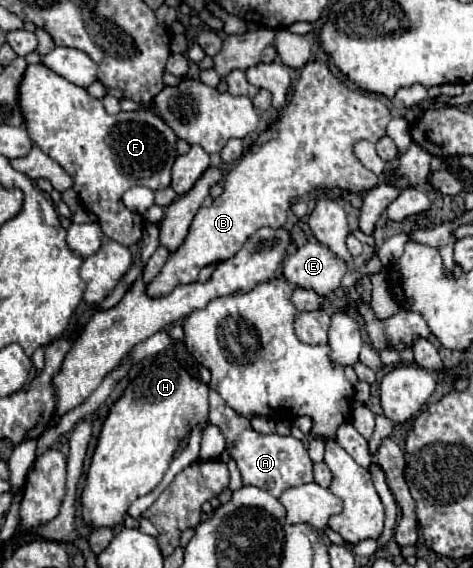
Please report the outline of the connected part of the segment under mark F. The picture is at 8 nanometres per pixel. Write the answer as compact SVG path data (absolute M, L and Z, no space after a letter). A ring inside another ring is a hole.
M42 63L26 67L26 73L22 75L22 81L18 85L18 103L24 115L24 127L30 133L30 141L34 141L36 147L40 147L52 161L56 161L72 177L74 181L72 189L80 195L84 209L92 211L98 217L102 231L110 239L126 247L138 243L142 239L144 221L138 213L126 209L126 205L122 203L122 195L134 185L144 185L154 191L158 187L166 189L170 185L170 171L178 155L174 131L158 115L150 113L144 107L134 113L120 111L116 115L108 115L104 111L102 101L90 97L86 89L66 81L64 77L56 75Z

